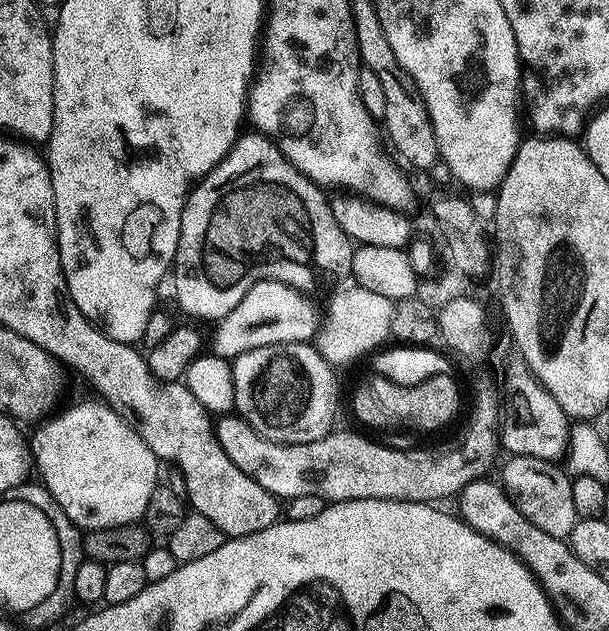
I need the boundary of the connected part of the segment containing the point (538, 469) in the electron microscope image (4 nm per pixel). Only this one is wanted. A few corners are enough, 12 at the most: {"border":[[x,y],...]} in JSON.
{"border":[[515,456],[500,484],[524,519],[569,538],[580,519],[558,461]]}

